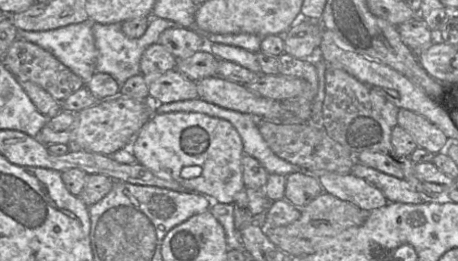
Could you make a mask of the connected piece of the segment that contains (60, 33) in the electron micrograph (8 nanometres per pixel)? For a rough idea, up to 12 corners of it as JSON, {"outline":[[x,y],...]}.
{"outline":[[92,22],[18,29],[87,83],[98,50]]}

